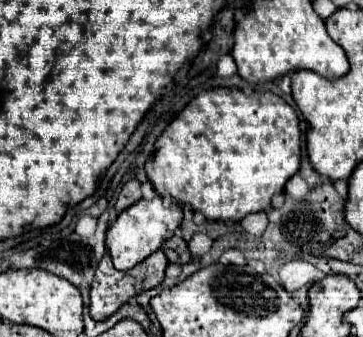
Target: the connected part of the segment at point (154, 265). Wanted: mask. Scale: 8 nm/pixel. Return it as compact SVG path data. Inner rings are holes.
M157 250L155 254L151 254L149 258L145 258L143 262L139 262L135 268L125 270L125 272L119 272L111 264L111 256L105 254L101 258L99 266L97 266L97 272L95 272L95 278L93 278L93 284L91 284L91 304L89 304L91 318L93 320L105 320L111 314L115 314L131 296L137 296L139 292L149 290L149 288L155 288L157 284L161 284L163 278L165 278L167 264L169 262L167 262L165 254L161 250Z

